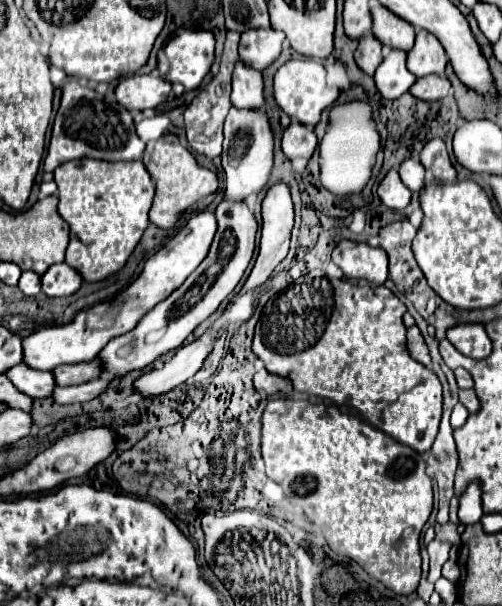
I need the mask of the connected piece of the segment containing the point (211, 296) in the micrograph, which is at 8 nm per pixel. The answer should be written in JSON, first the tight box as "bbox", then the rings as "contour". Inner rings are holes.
{"bbox":[100,201,258,377],"contour":[[[222,201],[214,213],[218,221],[218,231],[214,235],[214,241],[210,245],[206,259],[200,263],[200,267],[192,275],[188,275],[188,279],[170,297],[166,297],[152,311],[148,311],[148,315],[140,319],[134,331],[128,331],[112,339],[112,343],[108,343],[104,351],[100,351],[104,371],[112,371],[120,377],[120,375],[126,375],[128,371],[142,369],[154,363],[158,357],[162,357],[168,351],[178,349],[184,343],[184,339],[206,317],[210,317],[220,307],[220,303],[234,291],[234,287],[240,283],[254,253],[254,237],[256,237],[258,223],[254,215],[248,211],[246,203]],[[126,345],[132,345],[132,351],[124,355],[122,347]]]}

